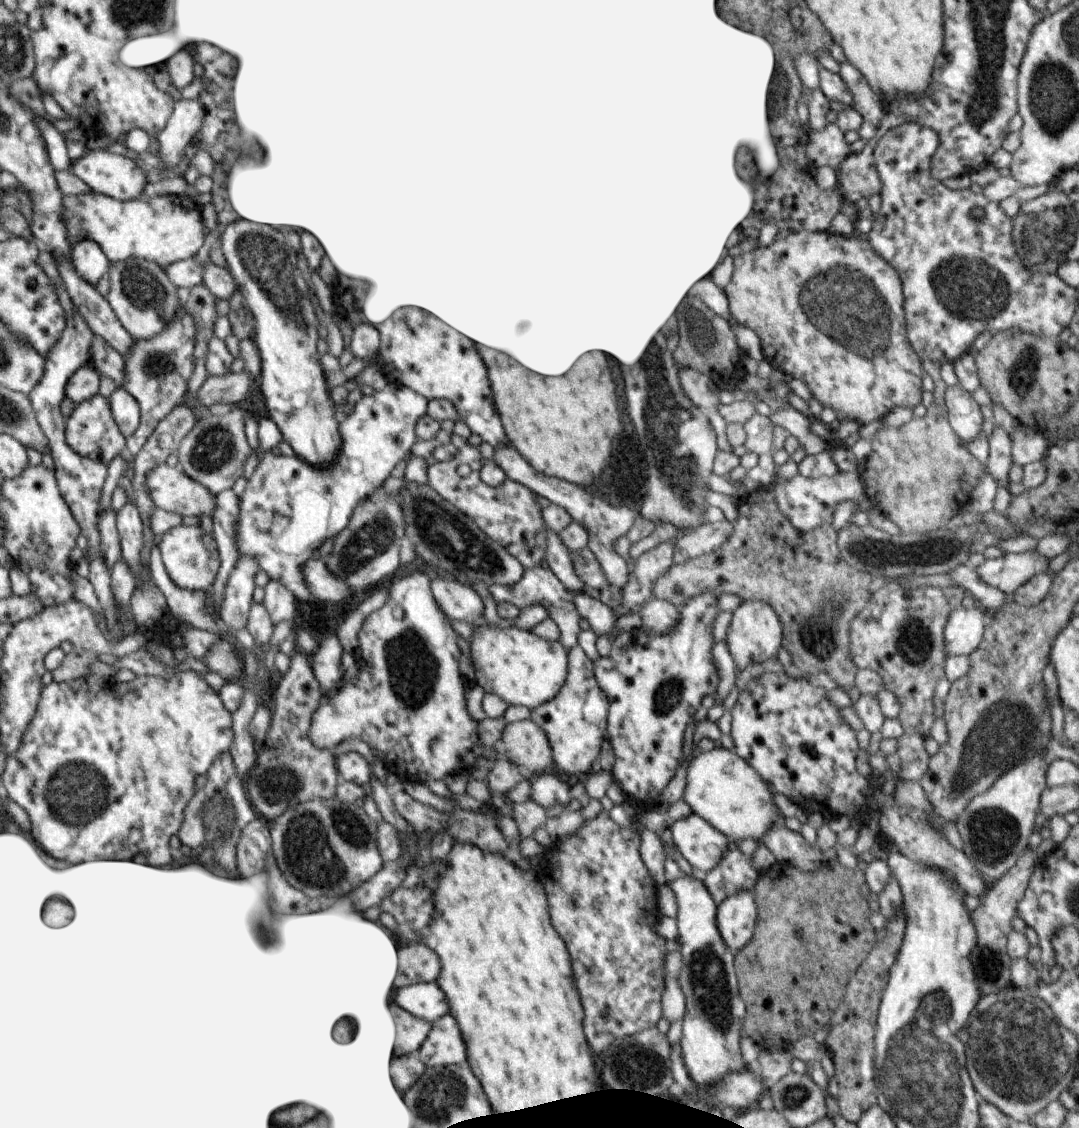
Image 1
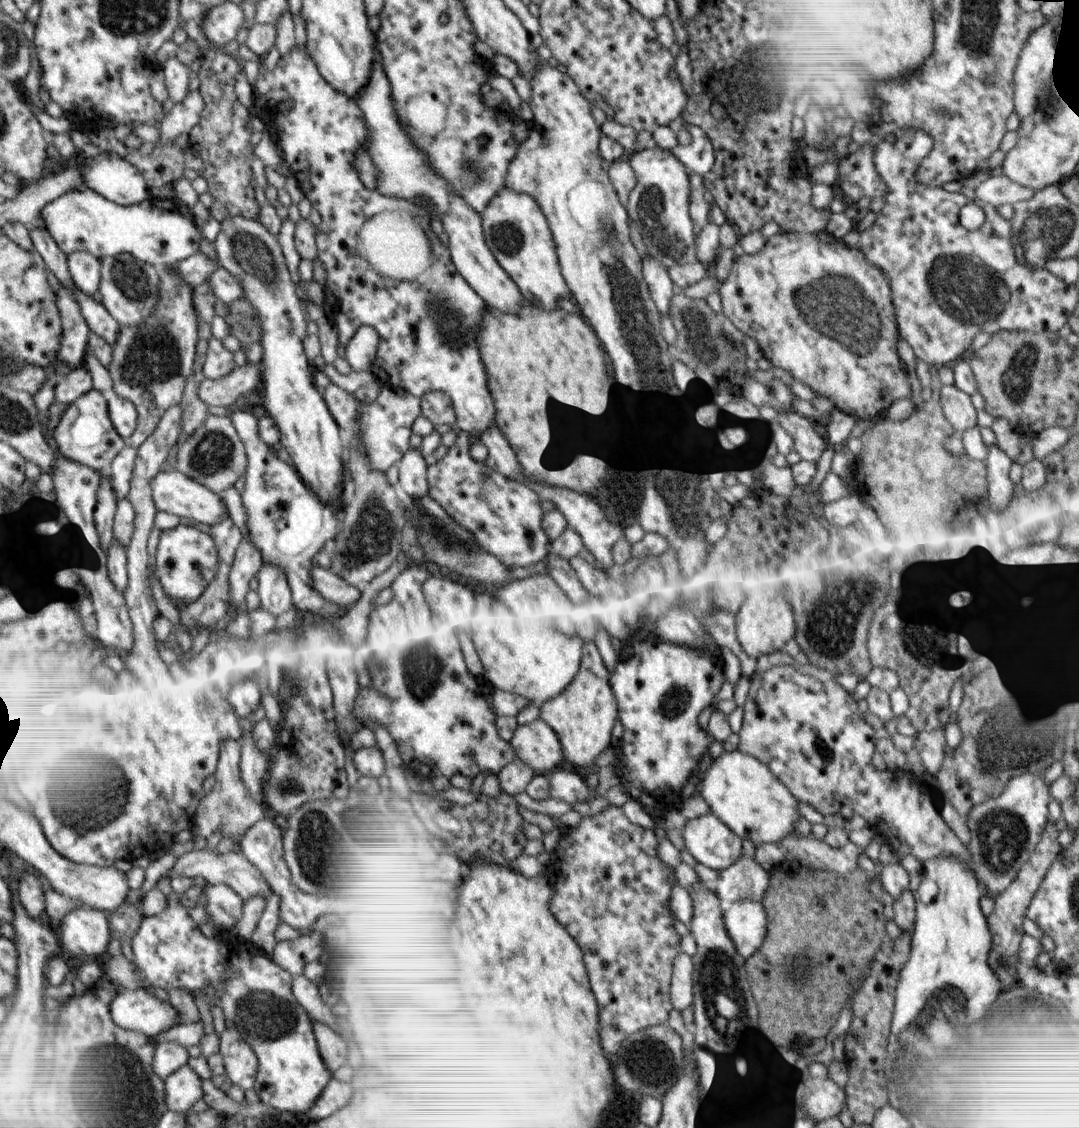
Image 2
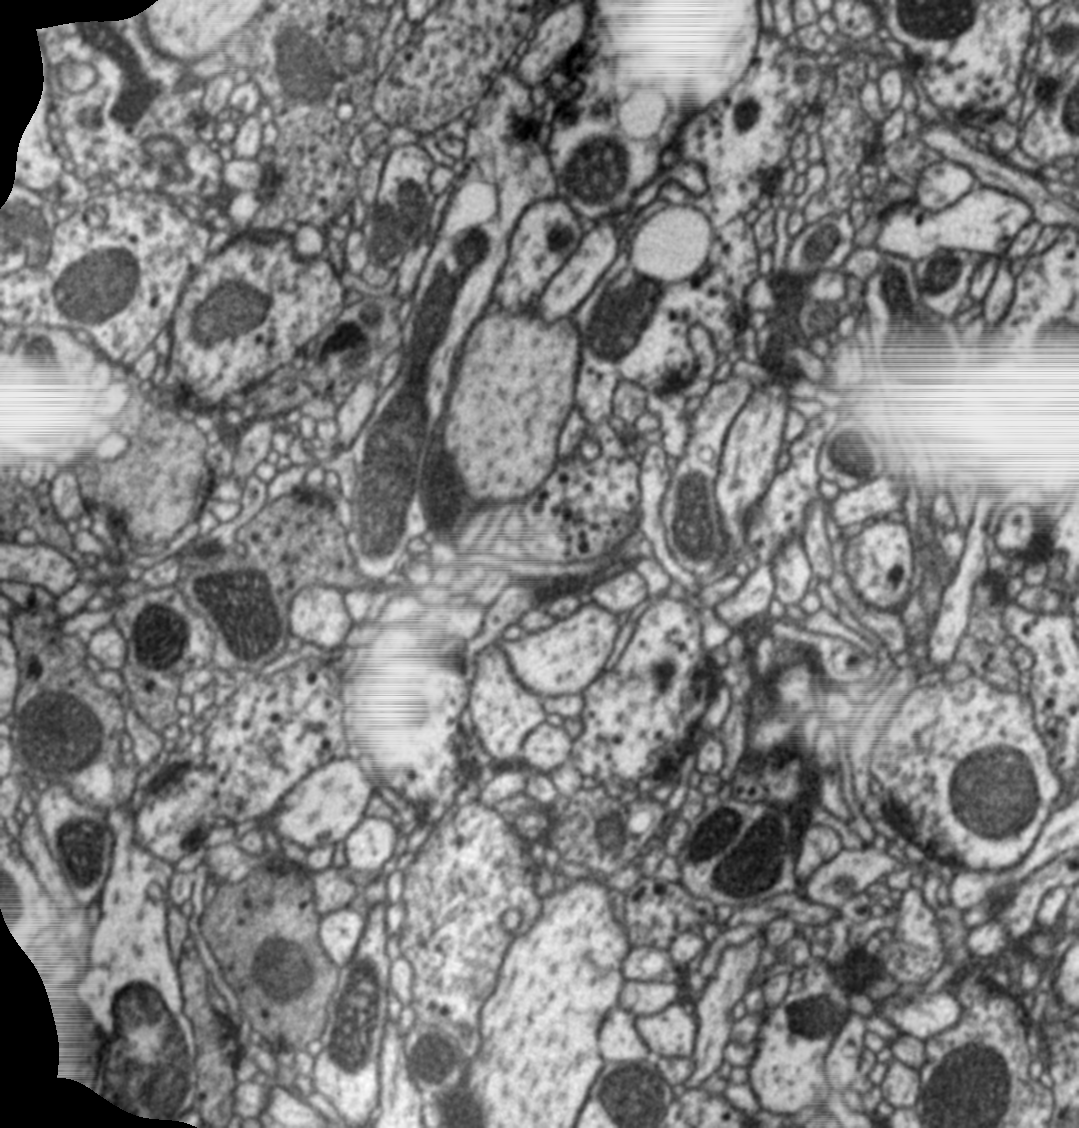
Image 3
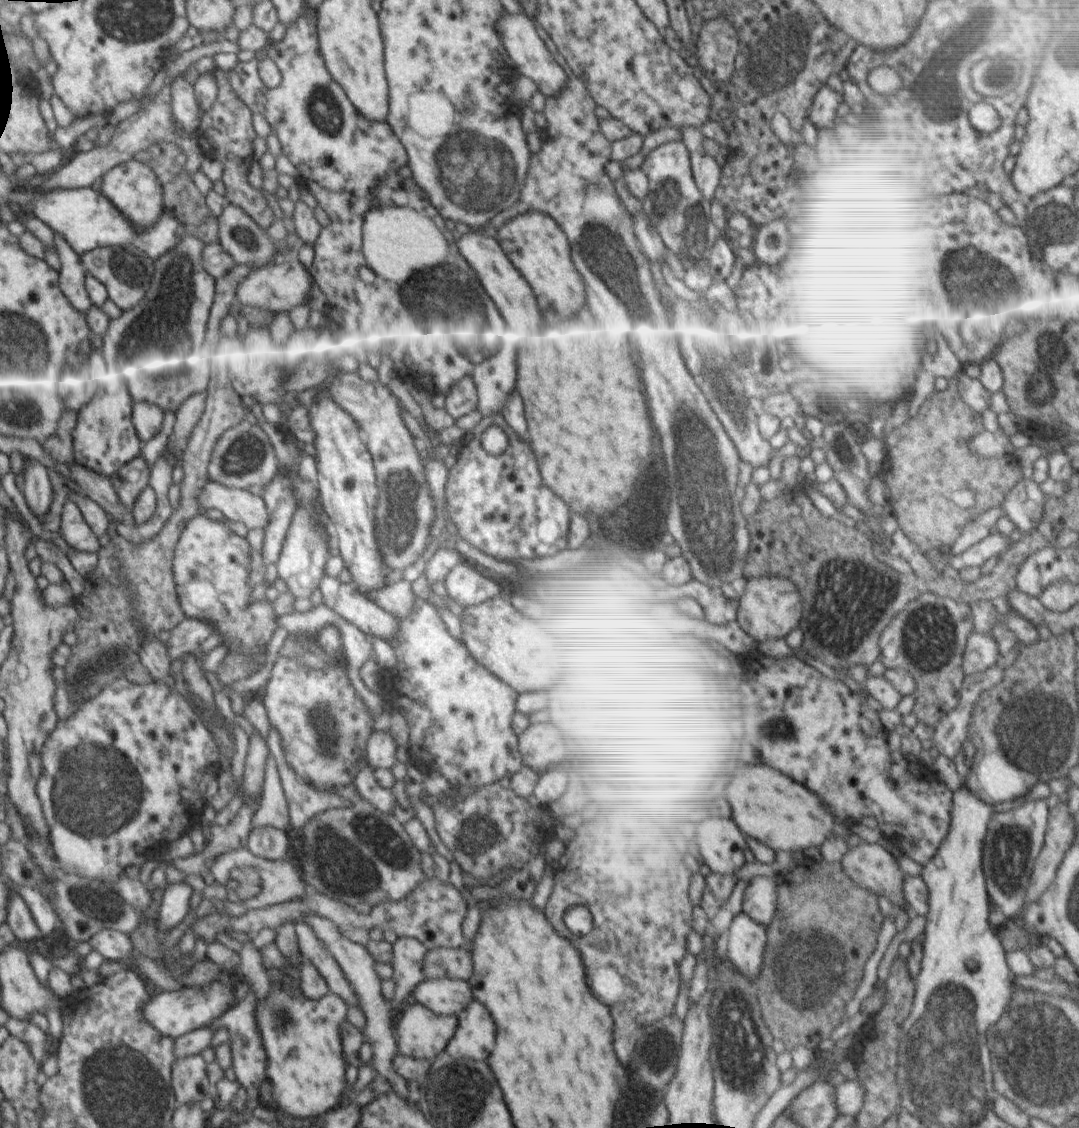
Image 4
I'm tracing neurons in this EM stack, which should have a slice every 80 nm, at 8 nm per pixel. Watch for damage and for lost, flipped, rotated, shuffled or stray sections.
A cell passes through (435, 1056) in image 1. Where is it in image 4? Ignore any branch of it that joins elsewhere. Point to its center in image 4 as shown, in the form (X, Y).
(476, 1036)

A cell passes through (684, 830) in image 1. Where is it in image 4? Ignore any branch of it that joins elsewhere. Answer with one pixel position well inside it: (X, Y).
(723, 843)

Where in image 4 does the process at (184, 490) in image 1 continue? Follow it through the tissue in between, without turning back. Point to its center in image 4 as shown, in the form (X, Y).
(239, 504)

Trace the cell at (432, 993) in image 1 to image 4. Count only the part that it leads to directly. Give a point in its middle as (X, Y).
(445, 996)

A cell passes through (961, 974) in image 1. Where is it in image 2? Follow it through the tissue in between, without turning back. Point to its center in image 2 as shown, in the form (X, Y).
(943, 994)

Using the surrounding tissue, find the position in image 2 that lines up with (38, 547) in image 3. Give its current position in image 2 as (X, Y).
(1048, 544)

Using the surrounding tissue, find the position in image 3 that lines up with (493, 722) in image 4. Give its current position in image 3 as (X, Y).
(593, 723)

